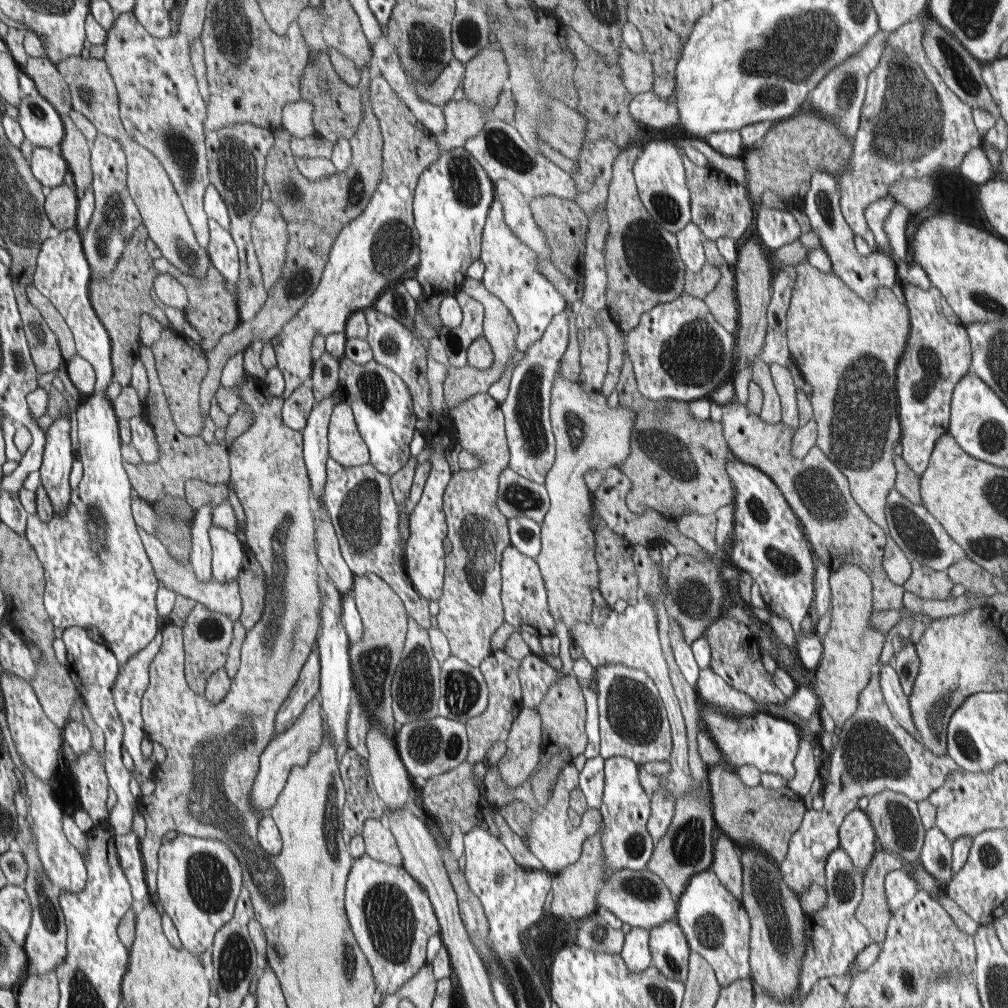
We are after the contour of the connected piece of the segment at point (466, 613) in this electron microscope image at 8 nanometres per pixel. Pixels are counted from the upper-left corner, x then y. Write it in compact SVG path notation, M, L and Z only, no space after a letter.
M479 393L475 396L470 397L470 399L466 399L466 401L457 408L453 410L449 410L449 415L453 420L452 430L454 430L454 438L458 443L461 444L464 450L471 452L472 454L478 455L481 458L483 464L481 464L478 468L474 470L470 470L461 475L456 475L454 479L448 483L446 490L444 491L443 496L443 509L446 513L447 520L447 537L448 540L452 542L452 556L450 554L448 556L448 560L445 562L445 570L446 570L446 580L444 580L444 594L442 594L442 598L438 600L438 604L440 604L440 612L438 612L438 628L448 636L448 642L450 642L450 648L452 648L452 655L457 656L460 660L467 662L470 666L479 667L481 665L482 660L484 660L485 656L488 656L493 650L491 647L491 636L500 628L500 625L505 621L504 620L504 607L501 599L501 558L506 547L511 546L510 538L509 538L509 530L507 527L507 518L497 509L497 494L499 487L499 476L500 473L509 466L509 446L505 431L505 416L500 410L499 403L496 400L492 399L492 396L489 396L487 393Z

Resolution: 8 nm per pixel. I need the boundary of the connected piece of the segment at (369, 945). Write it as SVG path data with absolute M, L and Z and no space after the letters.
M366 853L353 859L345 890L345 909L350 928L372 967L382 1000L428 964L426 943L432 934L439 933L439 922L428 893L403 866L392 866Z

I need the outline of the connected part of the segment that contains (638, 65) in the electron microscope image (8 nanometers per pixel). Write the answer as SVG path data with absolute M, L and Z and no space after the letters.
M623 45L617 63L622 69L621 79L633 95L644 94L653 90L654 69L646 54L637 53Z

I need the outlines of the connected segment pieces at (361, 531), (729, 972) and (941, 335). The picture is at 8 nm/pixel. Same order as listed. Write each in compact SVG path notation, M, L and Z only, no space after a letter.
M329 458L326 463L325 508L329 512L343 559L354 575L374 573L384 579L402 599L408 614L422 626L430 628L428 600L412 586L405 554L400 548L402 535L399 510L393 497L390 477L371 462L359 467L345 467Z
M704 871L690 878L686 889L677 900L675 918L691 950L710 963L722 987L738 979L751 979L749 963L751 926L748 913L743 903L724 888L713 871Z
M902 282L910 315L910 335L897 364L897 402L901 426L902 458L919 477L928 468L936 441L948 433L950 400L958 381L970 371L972 347L968 332L938 288L922 290Z

